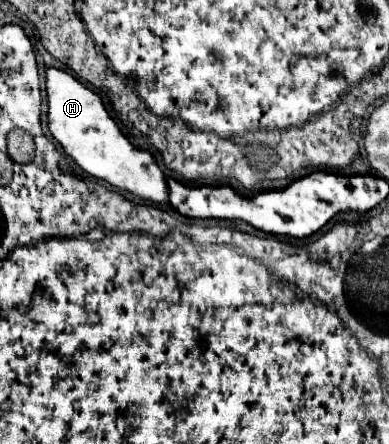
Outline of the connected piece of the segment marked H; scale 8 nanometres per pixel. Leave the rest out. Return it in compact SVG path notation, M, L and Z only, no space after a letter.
M49 67L45 71L47 87L47 125L57 143L65 149L75 163L89 175L107 181L109 185L129 191L141 199L155 203L167 203L167 183L165 173L159 169L155 157L149 151L141 151L131 145L131 141L121 133L117 123L109 117L103 107L101 97L79 83L67 71Z

